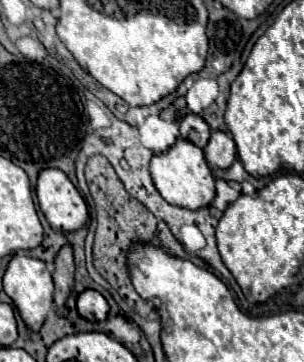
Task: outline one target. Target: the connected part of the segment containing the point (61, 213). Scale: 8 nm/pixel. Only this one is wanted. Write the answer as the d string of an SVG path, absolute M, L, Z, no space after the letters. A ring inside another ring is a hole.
M57 168L41 172L37 182L37 198L41 212L55 232L75 232L83 228L89 218L85 200L69 178L63 172L57 172Z

